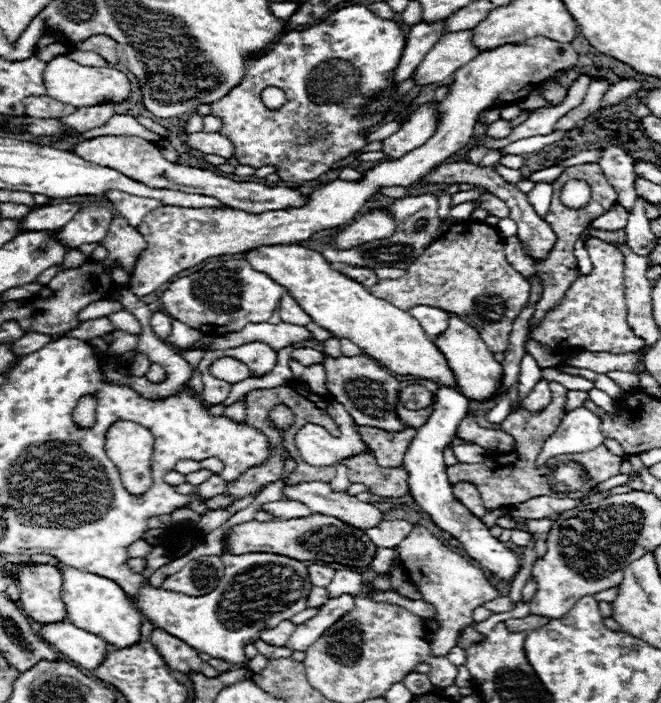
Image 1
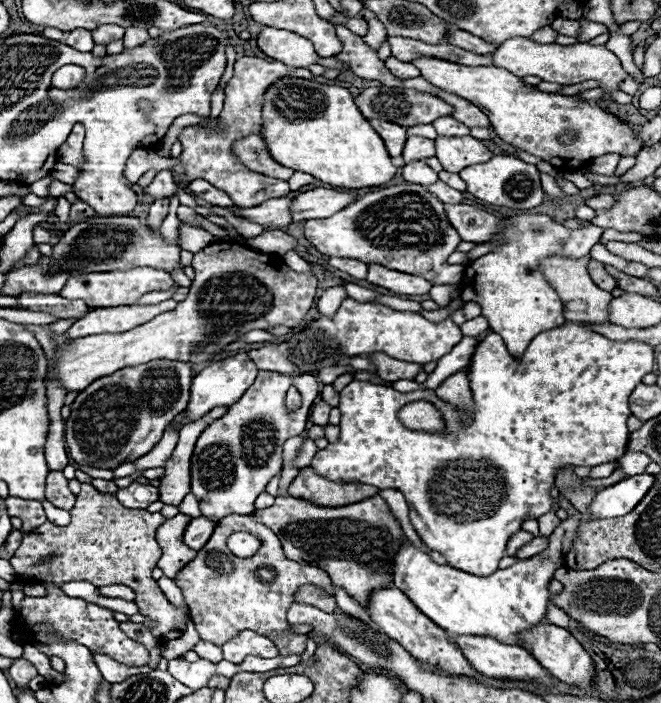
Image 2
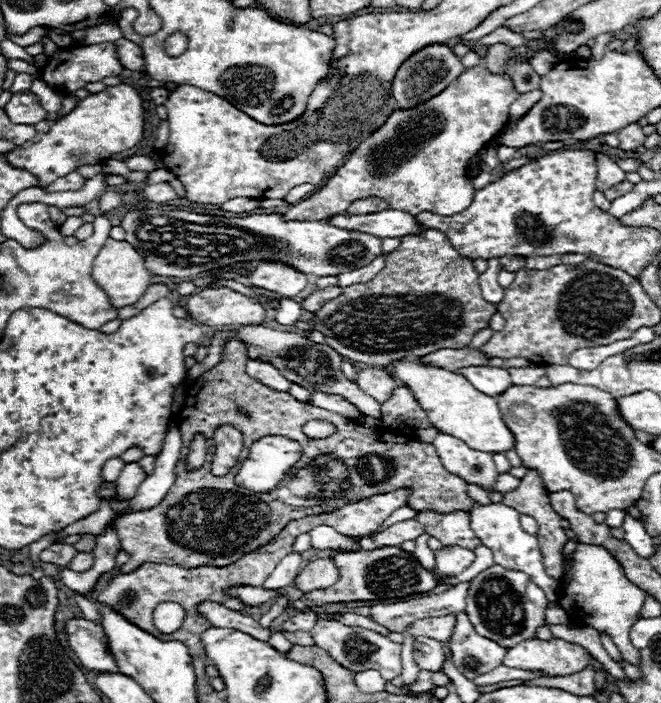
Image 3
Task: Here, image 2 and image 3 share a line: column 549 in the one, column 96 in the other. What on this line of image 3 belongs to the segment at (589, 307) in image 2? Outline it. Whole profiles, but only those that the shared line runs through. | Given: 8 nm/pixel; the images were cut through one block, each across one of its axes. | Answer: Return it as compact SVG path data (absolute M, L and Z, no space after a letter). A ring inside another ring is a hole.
M108 238L104 248L100 250L100 256L96 256L96 260L94 260L92 276L106 290L106 294L112 300L112 304L116 308L120 308L120 306L128 306L132 302L138 302L140 296L146 292L148 284L152 284L152 276L154 274L146 270L144 258L128 242Z

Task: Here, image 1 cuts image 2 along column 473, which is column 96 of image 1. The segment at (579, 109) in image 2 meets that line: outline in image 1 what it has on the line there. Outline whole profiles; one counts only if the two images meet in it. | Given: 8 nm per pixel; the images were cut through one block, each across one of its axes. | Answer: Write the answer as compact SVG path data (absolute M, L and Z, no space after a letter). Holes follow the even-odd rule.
M56 56L50 60L44 68L44 82L48 96L54 100L64 100L64 104L72 104L76 108L80 106L94 106L102 102L122 102L130 94L130 82L126 74L122 74L116 68L96 68L96 66L80 66L68 56Z

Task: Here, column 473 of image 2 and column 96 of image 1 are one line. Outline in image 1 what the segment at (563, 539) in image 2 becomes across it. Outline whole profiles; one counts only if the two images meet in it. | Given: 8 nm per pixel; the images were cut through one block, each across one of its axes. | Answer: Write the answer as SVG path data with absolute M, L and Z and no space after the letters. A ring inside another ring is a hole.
M64 568L64 588L62 588L62 600L64 606L68 608L68 620L76 624L78 628L84 628L92 634L98 634L104 638L108 644L126 648L136 644L142 634L140 634L140 612L134 608L132 600L126 596L126 592L112 582L110 578L96 576L92 572L84 572L78 568Z

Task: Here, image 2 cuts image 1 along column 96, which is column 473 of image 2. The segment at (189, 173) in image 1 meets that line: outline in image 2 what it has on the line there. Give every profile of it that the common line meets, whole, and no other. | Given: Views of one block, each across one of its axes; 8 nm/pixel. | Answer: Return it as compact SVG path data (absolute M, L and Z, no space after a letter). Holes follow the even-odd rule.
M438 136L436 138L436 158L448 172L460 172L466 166L488 162L494 154L482 140L474 136Z

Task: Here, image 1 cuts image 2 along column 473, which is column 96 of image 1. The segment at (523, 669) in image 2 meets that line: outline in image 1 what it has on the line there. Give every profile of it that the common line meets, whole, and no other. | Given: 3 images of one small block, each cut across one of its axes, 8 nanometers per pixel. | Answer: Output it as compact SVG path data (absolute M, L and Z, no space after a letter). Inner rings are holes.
M68 620L42 624L40 638L86 670L94 670L106 656L106 642Z

